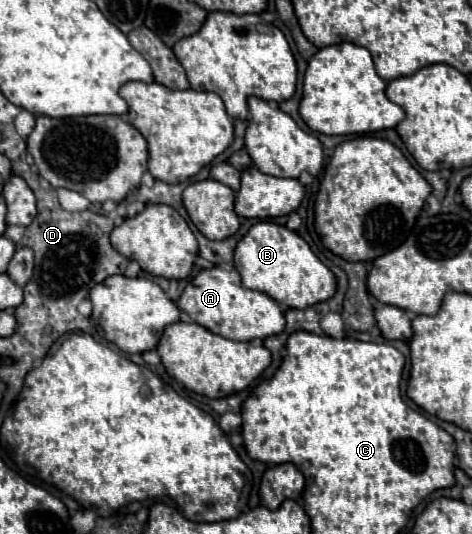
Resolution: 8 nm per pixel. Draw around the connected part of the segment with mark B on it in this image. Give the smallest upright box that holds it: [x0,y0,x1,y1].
[234,222,336,308]

